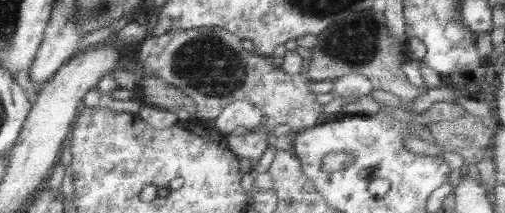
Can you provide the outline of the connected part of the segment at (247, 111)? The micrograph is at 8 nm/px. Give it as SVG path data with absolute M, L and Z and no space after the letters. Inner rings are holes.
M230 101L214 119L215 129L220 133L228 134L238 126L246 130L255 130L260 126L262 114L248 101Z

